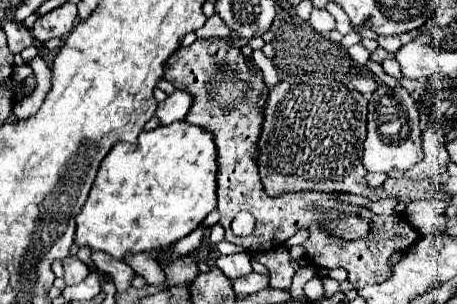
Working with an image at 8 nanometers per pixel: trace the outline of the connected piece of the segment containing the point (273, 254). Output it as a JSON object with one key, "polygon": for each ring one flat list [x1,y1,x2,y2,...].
{"polygon":[[284,246,268,250,268,252,258,252,254,254,254,260,264,264,270,272,270,288,290,288,292,276,296,272,296,266,290,260,290,254]]}

